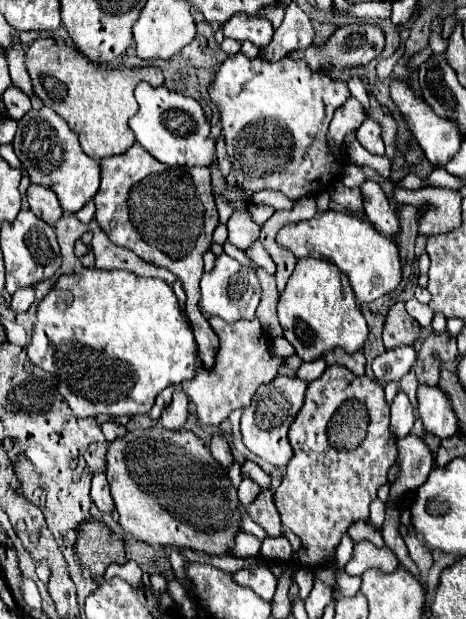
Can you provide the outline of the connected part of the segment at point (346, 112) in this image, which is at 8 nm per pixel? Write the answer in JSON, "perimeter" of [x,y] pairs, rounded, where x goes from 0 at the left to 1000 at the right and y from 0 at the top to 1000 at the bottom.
{"perimeter":[[[749,158],[732,174],[719,178],[719,187],[715,187],[710,200],[706,200],[706,213],[702,213],[702,233],[706,233],[706,239],[715,246],[732,242],[736,223],[753,210],[766,210],[779,194],[783,194],[779,171],[762,158]]]}

